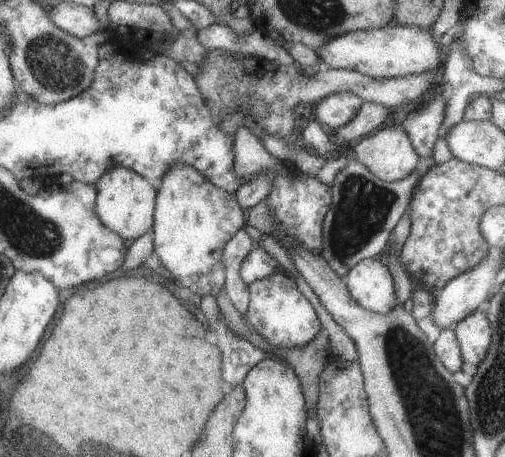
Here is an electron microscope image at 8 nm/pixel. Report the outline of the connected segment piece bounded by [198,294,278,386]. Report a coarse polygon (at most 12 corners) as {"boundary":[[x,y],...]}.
{"boundary":[[217,298],[198,307],[212,343],[223,352],[223,378],[244,386],[259,362],[278,358],[237,336],[221,320]]}

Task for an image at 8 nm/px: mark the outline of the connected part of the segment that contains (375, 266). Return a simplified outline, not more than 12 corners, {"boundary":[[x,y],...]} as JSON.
{"boundary":[[367,258],[347,276],[365,310],[389,314],[399,304],[393,274]]}

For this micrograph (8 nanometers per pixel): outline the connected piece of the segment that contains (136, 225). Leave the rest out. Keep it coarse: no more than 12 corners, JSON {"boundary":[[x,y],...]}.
{"boundary":[[125,167],[96,183],[97,214],[133,242],[154,228],[158,185]]}

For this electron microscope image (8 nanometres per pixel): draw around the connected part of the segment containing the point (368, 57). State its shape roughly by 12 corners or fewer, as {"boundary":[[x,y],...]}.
{"boundary":[[392,23],[318,50],[330,69],[372,78],[439,68],[432,28]]}

